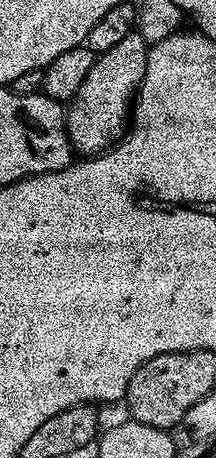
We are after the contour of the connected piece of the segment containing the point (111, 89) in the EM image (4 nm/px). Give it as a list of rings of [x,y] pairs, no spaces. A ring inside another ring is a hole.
[[[133,31],[117,46],[97,56],[94,66],[90,67],[89,74],[83,79],[82,86],[68,103],[65,112],[68,141],[77,154],[95,156],[121,140],[145,77],[149,48],[142,36]]]

